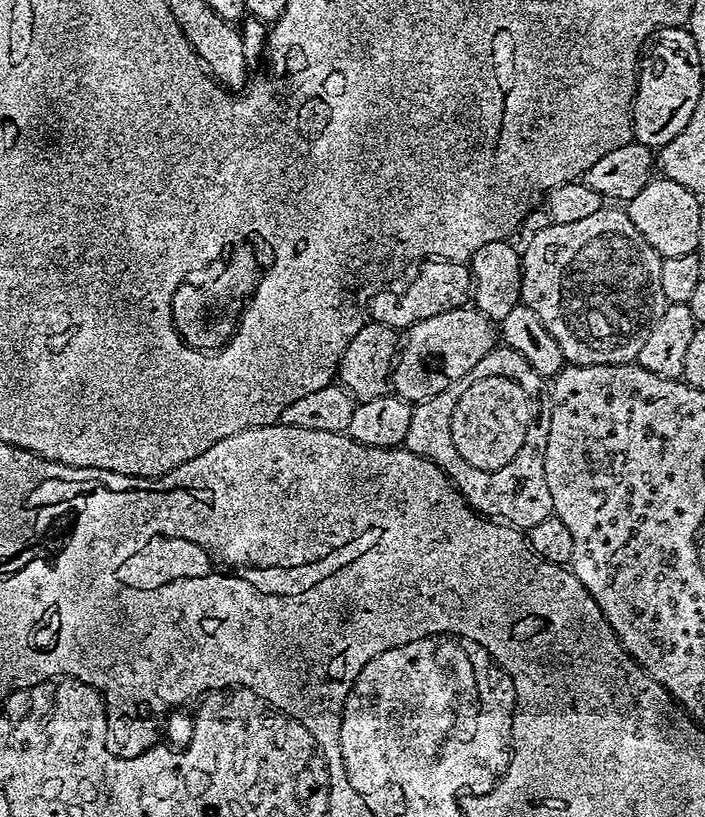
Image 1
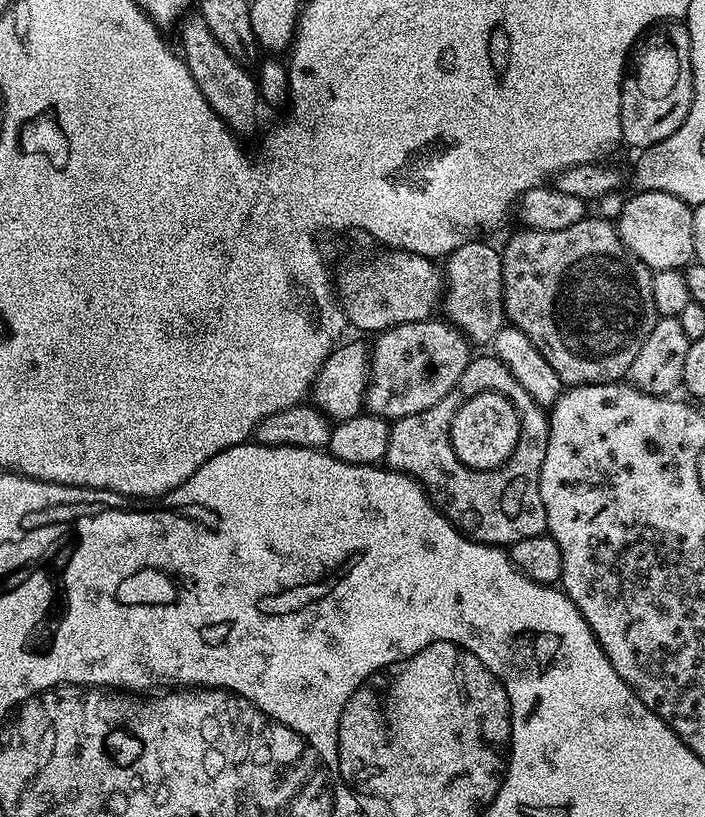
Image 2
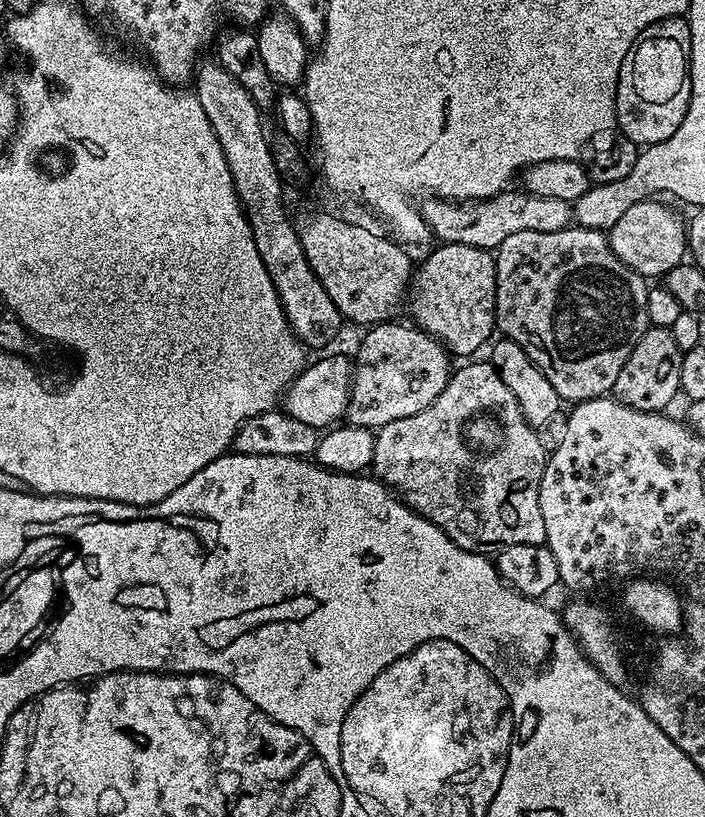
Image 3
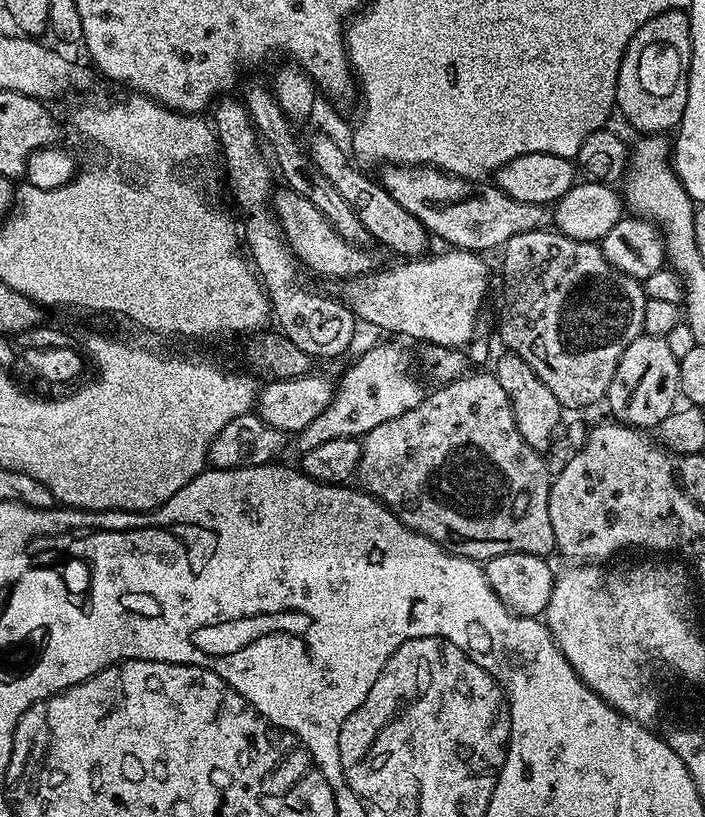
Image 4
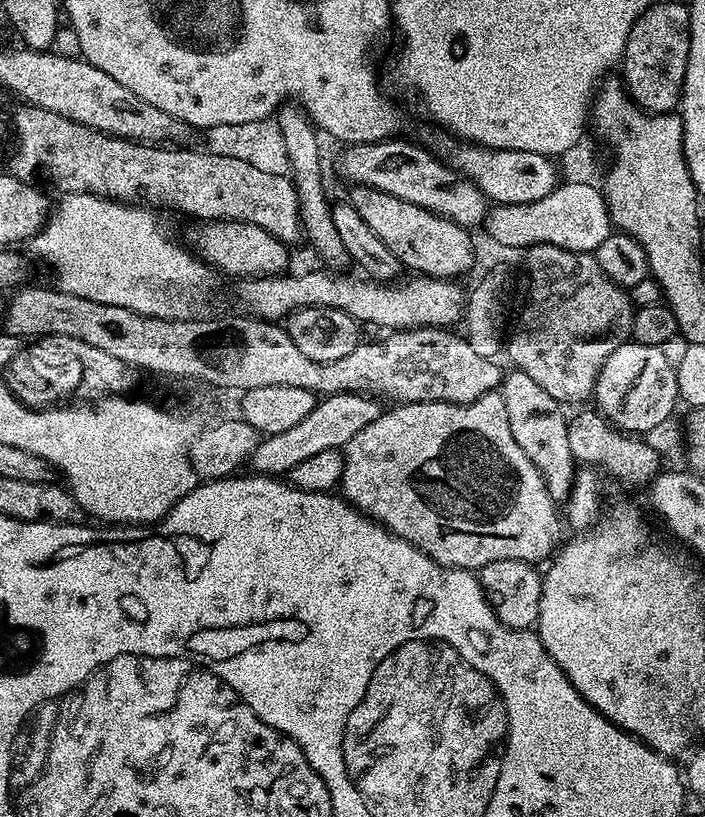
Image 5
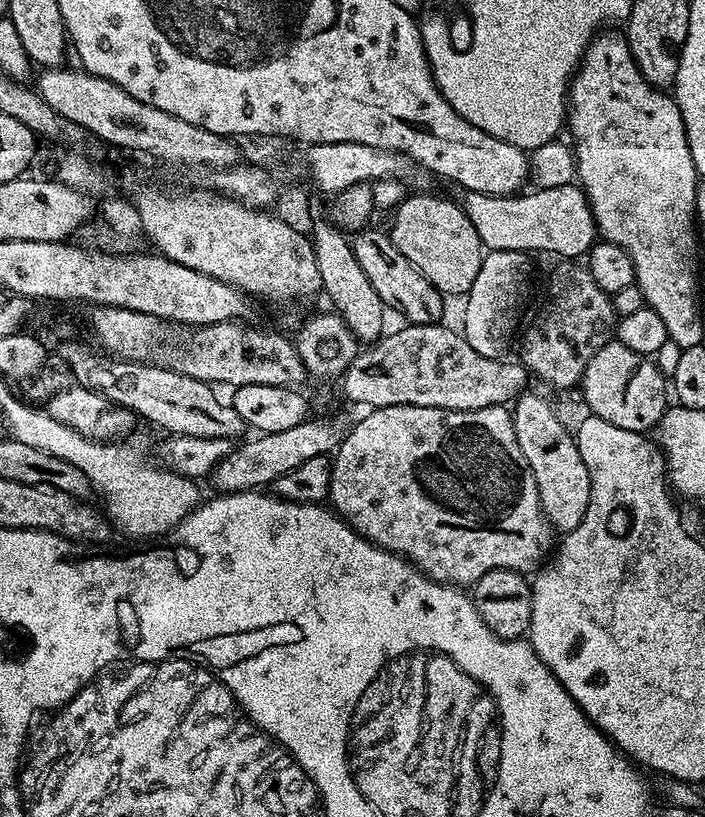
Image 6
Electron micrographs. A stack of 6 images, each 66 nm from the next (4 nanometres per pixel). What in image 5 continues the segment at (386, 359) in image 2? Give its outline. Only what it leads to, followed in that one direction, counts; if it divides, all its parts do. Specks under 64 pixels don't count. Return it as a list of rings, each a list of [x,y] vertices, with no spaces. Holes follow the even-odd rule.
[[[339,392],[333,396],[325,396],[298,422],[298,426],[290,426],[290,430],[282,430],[282,434],[264,436],[260,444],[254,450],[250,461],[250,468],[253,473],[262,476],[283,477],[298,462],[306,462],[306,458],[314,458],[321,450],[343,449],[344,445],[378,418],[382,411],[382,404],[379,399],[359,392]]]

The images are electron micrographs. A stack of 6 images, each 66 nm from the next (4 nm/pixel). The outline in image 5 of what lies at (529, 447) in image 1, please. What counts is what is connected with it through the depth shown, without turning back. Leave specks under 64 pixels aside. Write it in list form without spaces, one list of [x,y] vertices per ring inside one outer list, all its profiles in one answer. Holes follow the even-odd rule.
[[[499,391],[488,392],[482,398],[469,404],[422,402],[421,404],[396,404],[389,408],[392,408],[389,412],[388,409],[381,411],[380,416],[374,418],[374,422],[370,422],[370,426],[358,430],[358,434],[354,434],[354,438],[350,438],[350,442],[342,449],[344,465],[338,488],[349,504],[353,504],[364,515],[383,524],[398,538],[402,538],[413,544],[418,550],[422,550],[431,560],[438,562],[444,568],[478,570],[482,566],[486,566],[486,562],[502,562],[502,558],[539,565],[540,560],[547,561],[557,551],[558,545],[561,543],[560,524],[562,528],[561,513],[560,516],[556,513],[557,501],[550,498],[550,494],[546,490],[546,482],[542,478],[538,466],[534,466],[534,462],[530,458],[526,458],[522,446],[518,446],[518,442],[514,442],[514,434],[510,434],[510,418],[506,418],[506,402]]]

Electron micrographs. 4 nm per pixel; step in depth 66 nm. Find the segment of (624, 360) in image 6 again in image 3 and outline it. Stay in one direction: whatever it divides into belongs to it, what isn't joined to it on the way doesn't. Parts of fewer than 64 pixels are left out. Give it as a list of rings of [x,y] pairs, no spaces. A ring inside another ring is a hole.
[[[649,327],[618,374],[614,389],[616,399],[643,412],[664,412],[667,404],[680,392],[683,357],[671,328]]]

